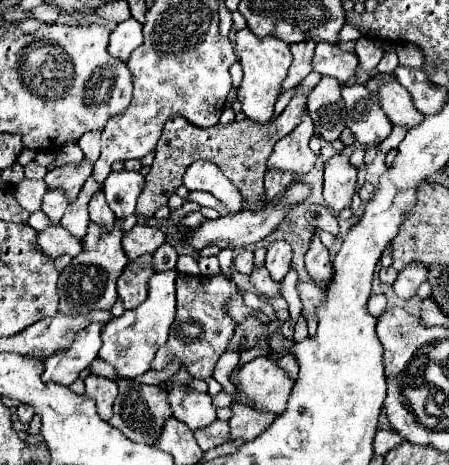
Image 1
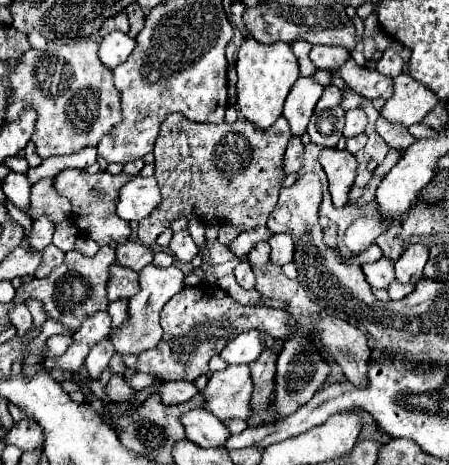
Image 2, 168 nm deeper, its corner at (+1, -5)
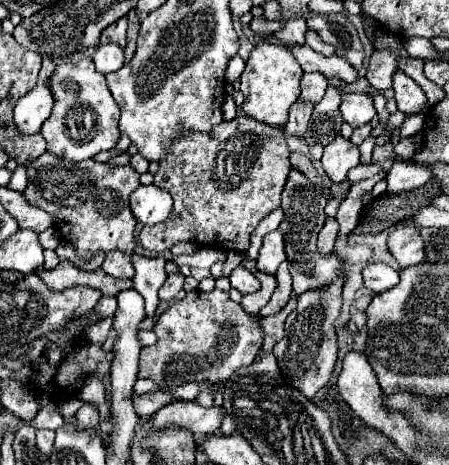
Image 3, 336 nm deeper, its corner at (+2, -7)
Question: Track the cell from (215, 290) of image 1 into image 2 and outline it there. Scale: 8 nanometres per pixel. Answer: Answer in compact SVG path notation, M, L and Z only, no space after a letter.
M199 283L195 287L181 289L169 299L165 309L161 311L161 327L163 327L163 339L159 341L157 349L139 355L137 371L149 373L167 383L167 381L195 381L197 377L205 375L209 359L219 355L223 345L245 329L261 329L267 331L275 341L281 341L289 331L291 333L295 331L297 321L293 319L291 313L281 309L239 305L231 295L223 293L223 289Z

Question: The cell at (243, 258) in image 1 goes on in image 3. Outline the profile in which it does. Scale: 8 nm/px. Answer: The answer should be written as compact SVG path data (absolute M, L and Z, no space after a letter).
M236 267L236 269L232 271L230 283L232 283L232 287L238 289L242 295L254 293L254 291L260 289L260 281L258 281L250 271L246 271L244 267Z

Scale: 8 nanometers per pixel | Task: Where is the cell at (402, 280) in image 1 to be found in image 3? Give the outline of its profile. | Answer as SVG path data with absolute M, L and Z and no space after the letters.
M412 225L396 227L388 235L388 249L400 267L418 265L424 261L424 241L420 237L420 229Z

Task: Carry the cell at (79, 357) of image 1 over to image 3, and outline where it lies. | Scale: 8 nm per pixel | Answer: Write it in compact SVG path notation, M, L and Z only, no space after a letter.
M102 297L100 303L96 305L94 313L100 317L100 319L106 319L106 317L112 317L116 311L116 297Z

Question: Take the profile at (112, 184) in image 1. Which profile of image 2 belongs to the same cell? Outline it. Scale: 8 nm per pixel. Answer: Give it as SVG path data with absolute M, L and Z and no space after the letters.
M133 177L119 189L117 215L125 221L141 221L161 203L155 177Z

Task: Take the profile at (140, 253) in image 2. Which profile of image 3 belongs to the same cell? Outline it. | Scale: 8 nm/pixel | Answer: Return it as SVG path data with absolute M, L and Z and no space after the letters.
M122 251L106 253L100 269L104 273L116 277L116 279L132 279L134 277L134 267L130 263L130 253L122 253Z

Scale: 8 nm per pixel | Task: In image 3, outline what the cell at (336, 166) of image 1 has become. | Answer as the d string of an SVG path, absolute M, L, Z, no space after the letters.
M336 135L336 139L324 147L322 167L334 183L346 181L346 173L358 163L360 163L360 149L342 135Z

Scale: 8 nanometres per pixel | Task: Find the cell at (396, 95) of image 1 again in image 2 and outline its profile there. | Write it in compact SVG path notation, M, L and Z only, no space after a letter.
M353 59L345 63L345 71L341 69L341 77L351 89L367 99L383 97L385 101L389 101L393 97L393 79L377 73L375 69L359 67Z

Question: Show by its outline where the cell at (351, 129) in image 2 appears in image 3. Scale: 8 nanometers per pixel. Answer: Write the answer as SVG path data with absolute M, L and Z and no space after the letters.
M342 93L340 113L344 121L348 121L352 127L360 127L364 123L370 123L376 117L374 99L366 93Z

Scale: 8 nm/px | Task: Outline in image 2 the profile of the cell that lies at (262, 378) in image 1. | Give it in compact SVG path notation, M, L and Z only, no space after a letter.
M229 365L225 371L213 373L209 385L201 391L205 407L219 419L249 419L253 379L247 365Z

